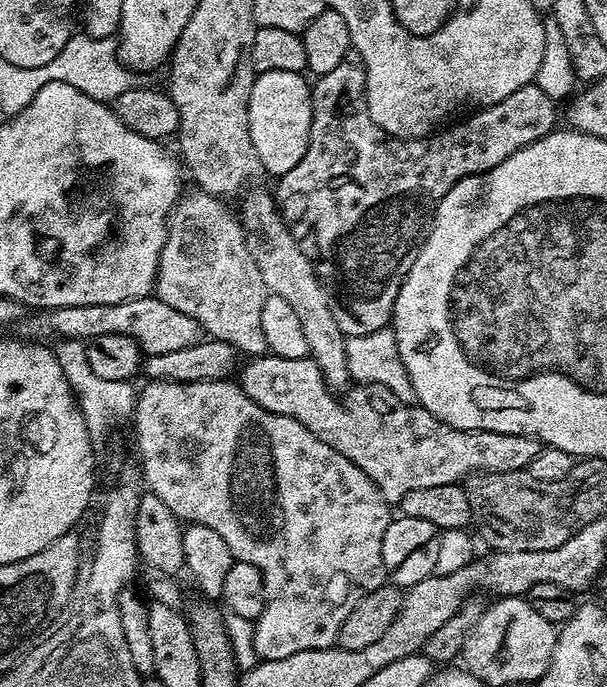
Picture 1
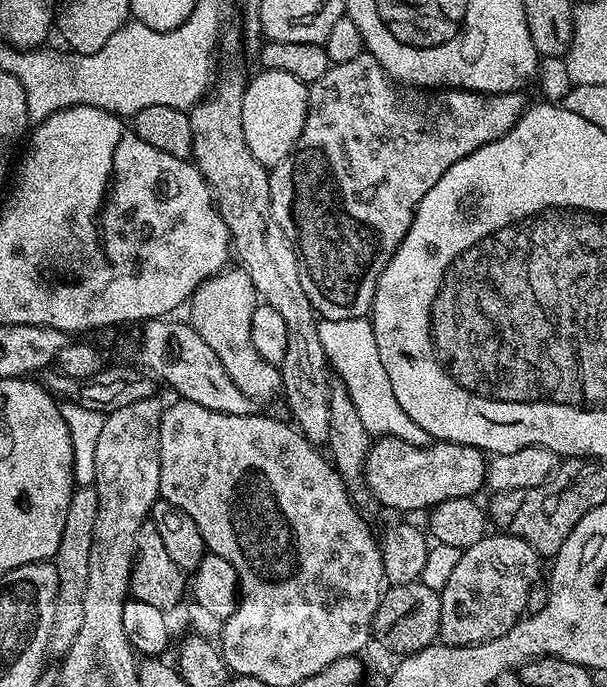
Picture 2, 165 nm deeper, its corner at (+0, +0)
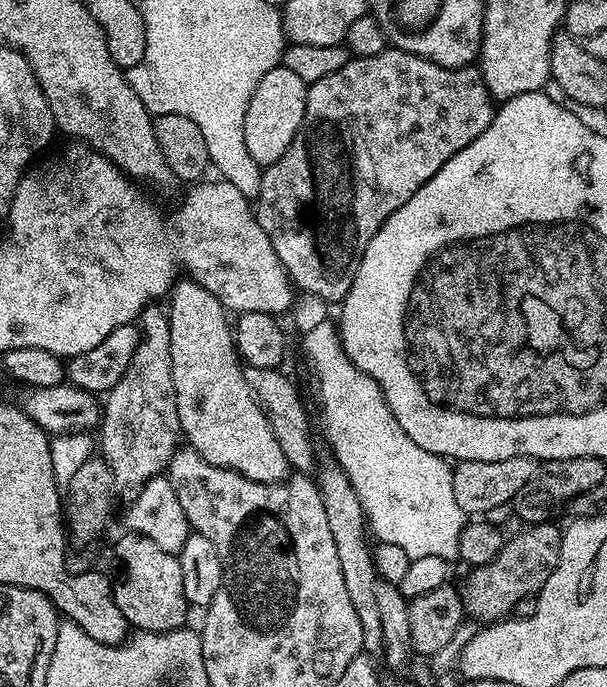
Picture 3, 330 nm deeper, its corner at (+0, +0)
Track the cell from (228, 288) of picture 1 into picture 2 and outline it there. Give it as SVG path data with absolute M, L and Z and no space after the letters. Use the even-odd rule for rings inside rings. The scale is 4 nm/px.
M239 266L225 267L217 276L202 281L190 301L192 329L218 354L226 374L230 374L234 384L254 402L268 400L281 391L279 367L266 362L266 358L254 350L254 338L250 338L250 318L254 318L257 303L254 286Z

